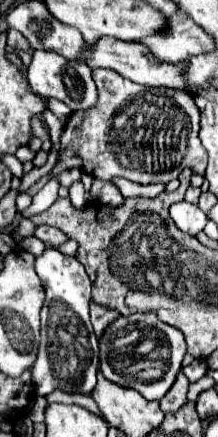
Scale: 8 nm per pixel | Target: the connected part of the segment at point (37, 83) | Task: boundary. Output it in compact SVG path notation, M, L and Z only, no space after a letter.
M33 51L33 59L27 67L27 79L31 85L31 91L43 99L59 99L63 101L71 111L89 109L97 103L97 87L91 79L91 67L85 63L69 61L53 51Z

